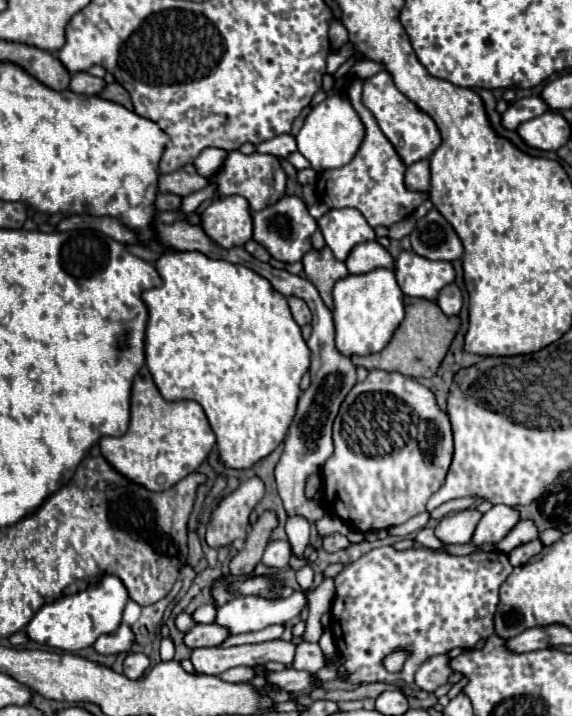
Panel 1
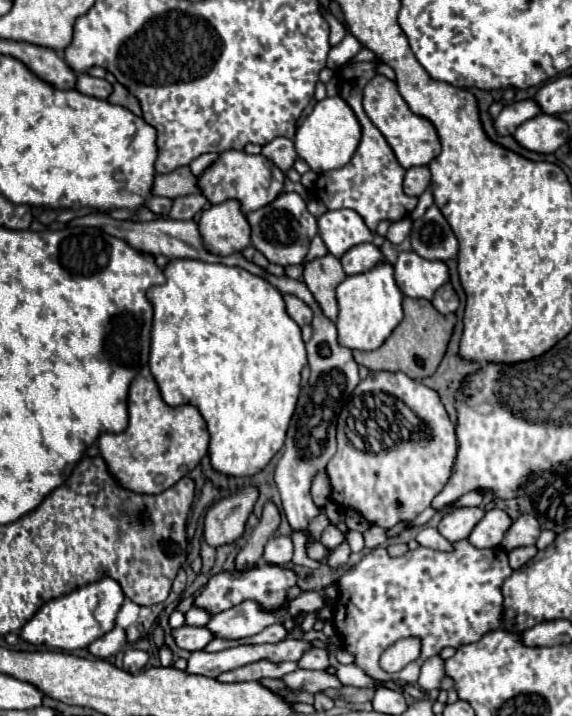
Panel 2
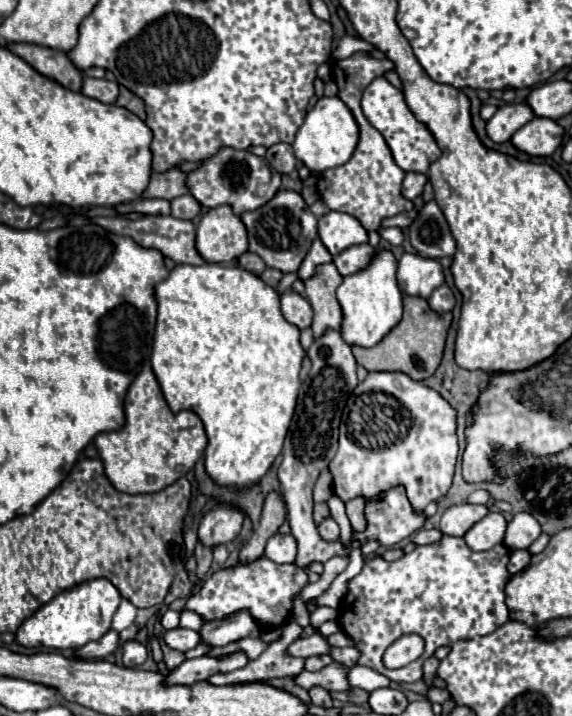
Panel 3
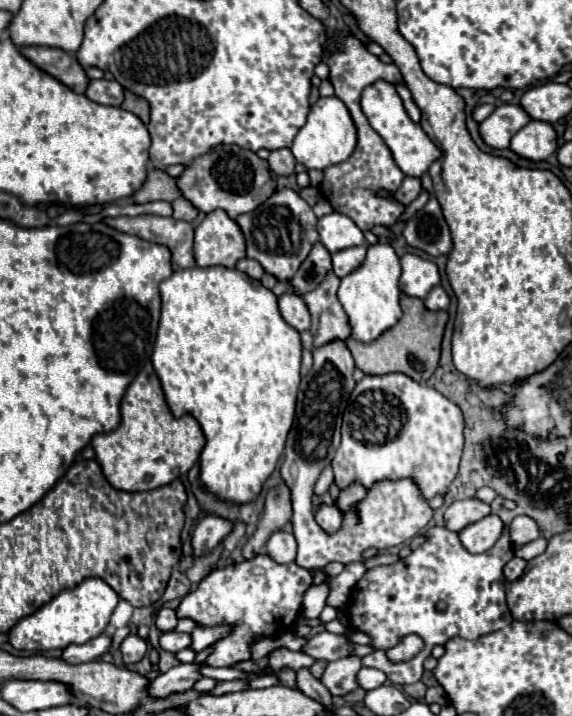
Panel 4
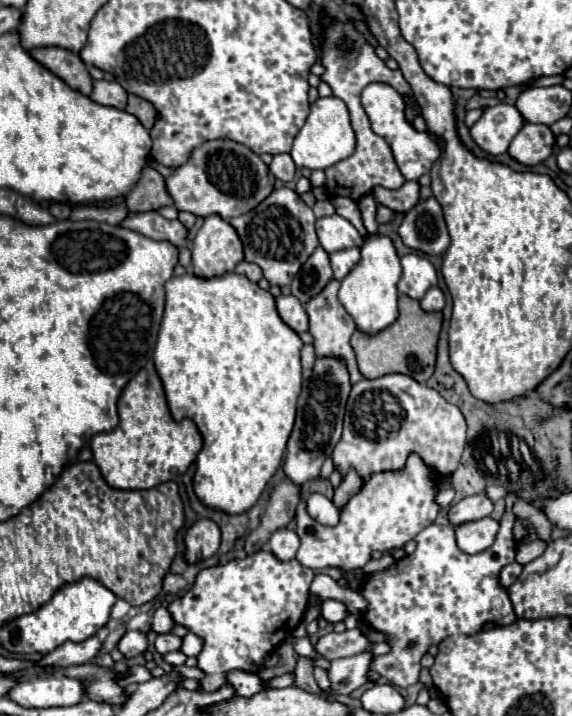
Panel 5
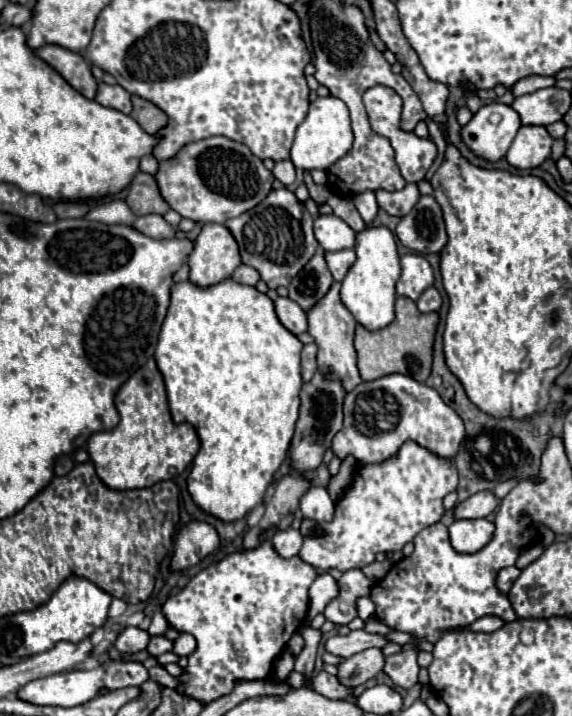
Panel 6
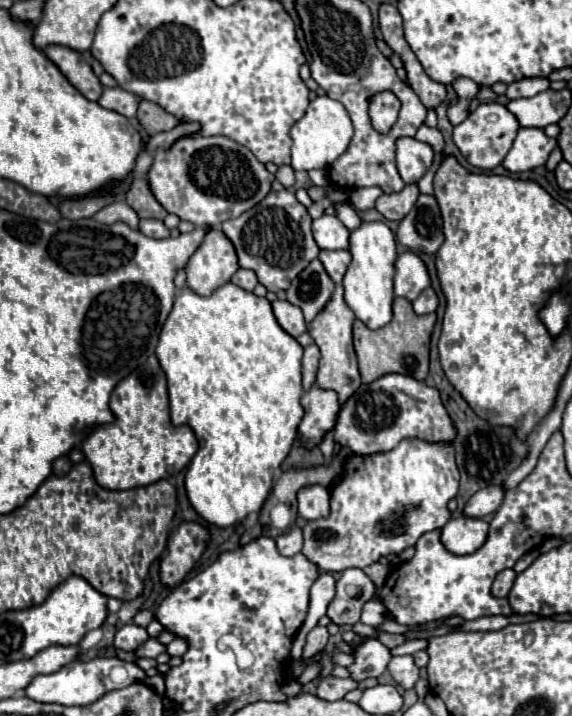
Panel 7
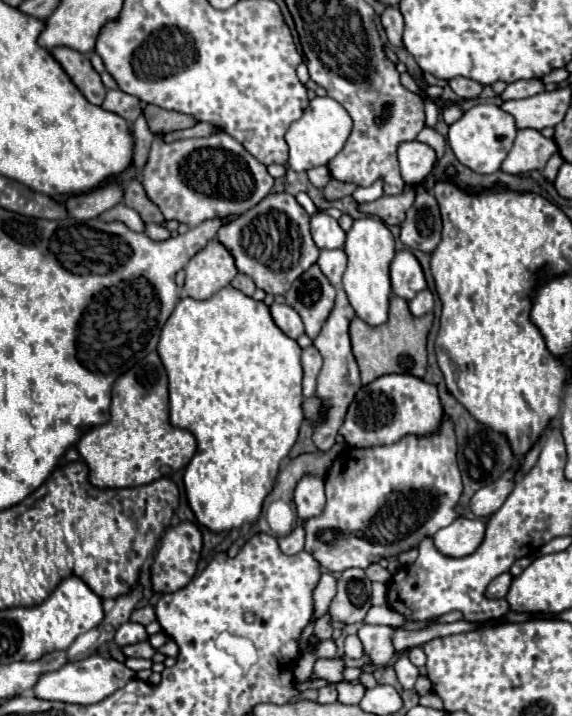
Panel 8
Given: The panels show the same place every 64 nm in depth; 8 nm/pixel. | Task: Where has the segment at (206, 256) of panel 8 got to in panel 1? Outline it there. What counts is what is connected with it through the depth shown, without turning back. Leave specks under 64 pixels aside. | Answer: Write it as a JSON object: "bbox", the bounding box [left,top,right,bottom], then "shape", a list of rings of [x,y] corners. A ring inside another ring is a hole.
{"bbox":[202,196,252,248],"shape":[[[242,196],[216,198],[202,212],[202,230],[222,248],[244,246],[252,238],[252,212]]]}

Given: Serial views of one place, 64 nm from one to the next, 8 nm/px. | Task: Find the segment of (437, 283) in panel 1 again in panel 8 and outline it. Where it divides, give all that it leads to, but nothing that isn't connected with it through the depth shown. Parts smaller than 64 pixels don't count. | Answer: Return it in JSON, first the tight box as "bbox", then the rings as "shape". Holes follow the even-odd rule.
{"bbox":[390,250,426,300],"shape":[[[410,250],[396,252],[390,264],[390,280],[396,296],[412,300],[420,290],[426,288],[426,278],[418,258]]]}

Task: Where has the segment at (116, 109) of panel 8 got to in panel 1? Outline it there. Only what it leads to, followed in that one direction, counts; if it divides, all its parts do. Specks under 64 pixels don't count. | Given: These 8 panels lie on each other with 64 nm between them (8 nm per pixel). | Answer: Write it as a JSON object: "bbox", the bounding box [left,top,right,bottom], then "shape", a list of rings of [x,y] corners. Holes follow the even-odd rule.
{"bbox":[70,72,106,94],"shape":[[[78,72],[70,80],[70,90],[76,94],[98,94],[98,92],[102,92],[104,86],[106,86],[106,82],[102,78],[90,76],[88,72]]]}

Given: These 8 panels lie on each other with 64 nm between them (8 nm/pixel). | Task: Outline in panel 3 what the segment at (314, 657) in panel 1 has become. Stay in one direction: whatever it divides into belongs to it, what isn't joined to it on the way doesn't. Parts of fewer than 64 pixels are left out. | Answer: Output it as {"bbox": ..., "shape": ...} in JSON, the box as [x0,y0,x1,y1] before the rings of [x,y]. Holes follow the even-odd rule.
{"bbox":[304,654,334,672],"shape":[[[322,654],[322,658],[306,658],[304,668],[310,672],[316,672],[316,670],[322,670],[324,666],[328,666],[330,662],[334,662],[334,660],[328,654]]]}

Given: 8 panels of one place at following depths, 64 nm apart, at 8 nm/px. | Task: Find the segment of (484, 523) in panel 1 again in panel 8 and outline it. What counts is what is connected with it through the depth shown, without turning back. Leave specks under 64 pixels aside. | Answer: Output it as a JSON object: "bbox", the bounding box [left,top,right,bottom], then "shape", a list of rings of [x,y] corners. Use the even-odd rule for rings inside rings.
{"bbox":[434,516,486,558],"shape":[[[458,516],[450,526],[434,534],[436,548],[452,558],[462,558],[472,554],[484,540],[486,524],[480,518]]]}

